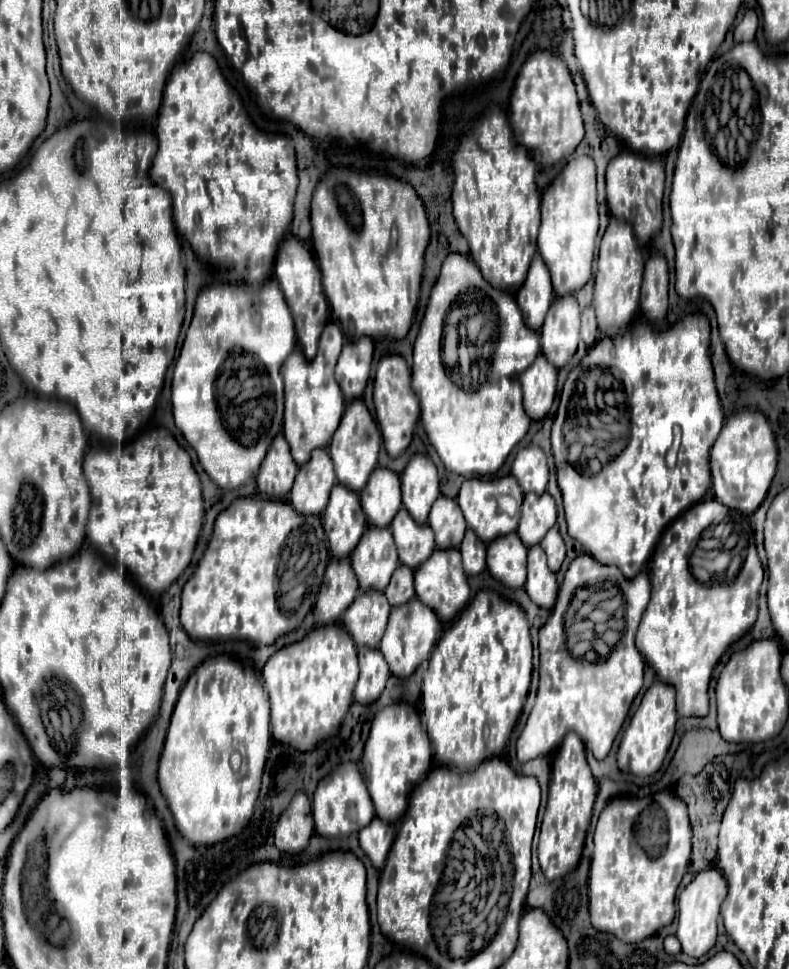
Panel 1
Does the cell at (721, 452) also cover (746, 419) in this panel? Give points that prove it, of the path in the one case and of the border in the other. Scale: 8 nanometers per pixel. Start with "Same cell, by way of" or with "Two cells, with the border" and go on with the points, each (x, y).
Same cell, by way of (730, 434)

